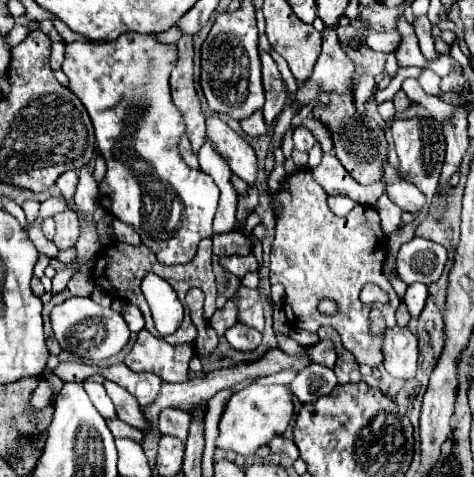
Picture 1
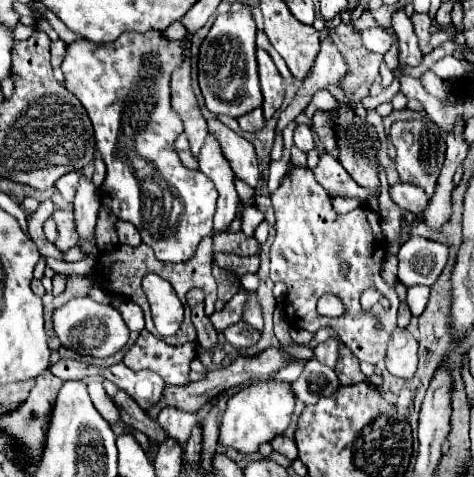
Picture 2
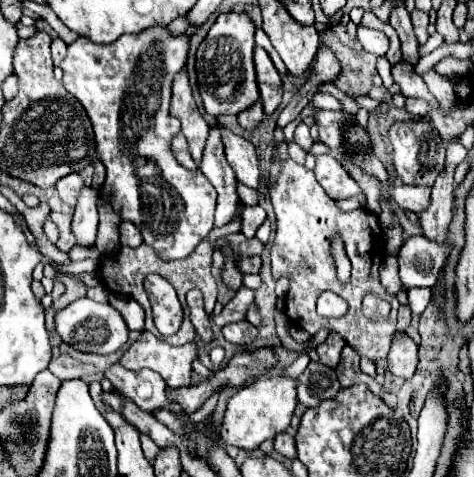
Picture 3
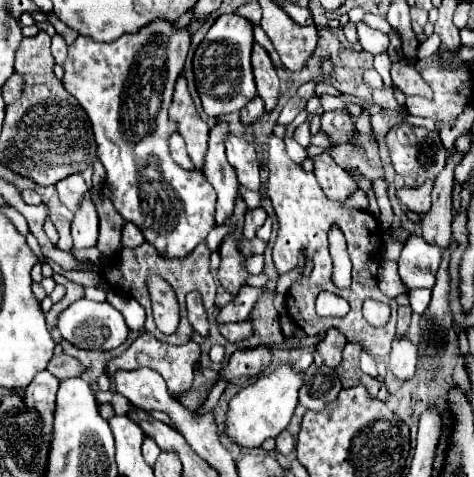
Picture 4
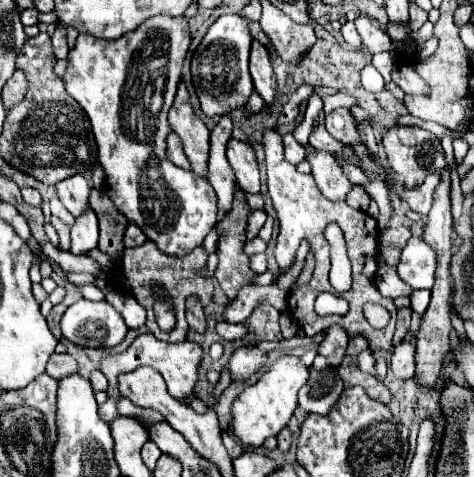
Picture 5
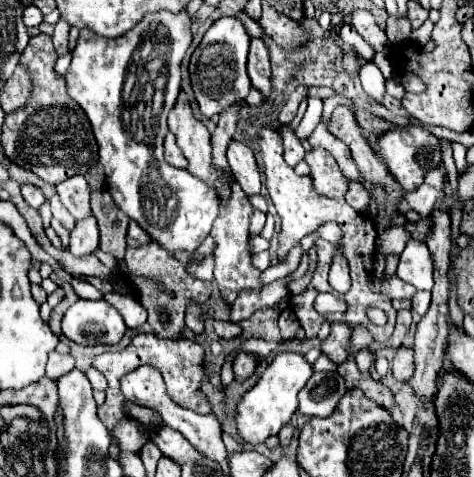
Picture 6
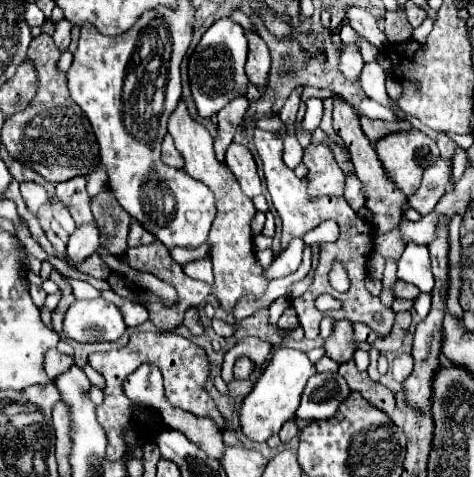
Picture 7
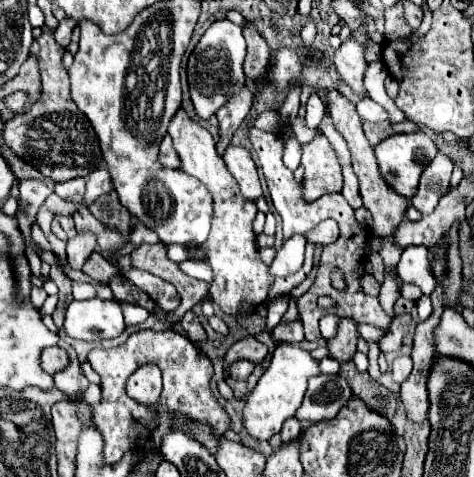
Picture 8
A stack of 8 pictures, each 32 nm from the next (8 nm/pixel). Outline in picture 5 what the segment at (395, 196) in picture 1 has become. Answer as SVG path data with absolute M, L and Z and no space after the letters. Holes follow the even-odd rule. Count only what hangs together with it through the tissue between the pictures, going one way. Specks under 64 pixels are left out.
M440 174L428 176L428 180L422 186L418 186L414 190L408 190L408 188L400 190L398 192L400 200L406 202L410 206L410 210L418 212L420 216L426 216L432 208L432 194L434 194L434 188L438 186L438 178L440 178Z

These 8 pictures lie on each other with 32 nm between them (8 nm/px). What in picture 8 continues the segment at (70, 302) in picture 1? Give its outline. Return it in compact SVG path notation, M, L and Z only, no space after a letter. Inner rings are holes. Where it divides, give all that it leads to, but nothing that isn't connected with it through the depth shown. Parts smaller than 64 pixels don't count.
M92 298L92 300L74 300L64 318L64 332L76 340L110 340L124 332L122 308L116 302Z

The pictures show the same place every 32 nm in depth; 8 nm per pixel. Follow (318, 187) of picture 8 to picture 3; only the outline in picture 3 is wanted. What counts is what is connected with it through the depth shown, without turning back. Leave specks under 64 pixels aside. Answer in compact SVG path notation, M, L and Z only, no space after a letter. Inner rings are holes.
M330 154L316 158L314 174L316 174L316 180L320 182L320 186L328 192L328 196L332 196L332 200L352 198L352 196L362 194L360 186L352 180L352 176L348 176L348 172L344 172L342 164L336 158L332 158Z

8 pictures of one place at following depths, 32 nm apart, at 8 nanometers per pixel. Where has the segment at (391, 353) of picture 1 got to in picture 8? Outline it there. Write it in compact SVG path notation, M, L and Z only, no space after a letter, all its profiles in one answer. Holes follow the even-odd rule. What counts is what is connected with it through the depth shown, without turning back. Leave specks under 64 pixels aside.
M398 356L392 362L392 376L396 382L404 382L410 372L412 372L412 358L410 356Z

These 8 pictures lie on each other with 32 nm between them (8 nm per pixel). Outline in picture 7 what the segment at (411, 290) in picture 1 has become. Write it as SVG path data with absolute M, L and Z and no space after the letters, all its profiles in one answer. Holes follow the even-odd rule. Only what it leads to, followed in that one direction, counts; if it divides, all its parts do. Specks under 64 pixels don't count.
M420 292L420 294L414 298L414 310L416 310L422 318L430 312L430 294L428 294L428 292Z

